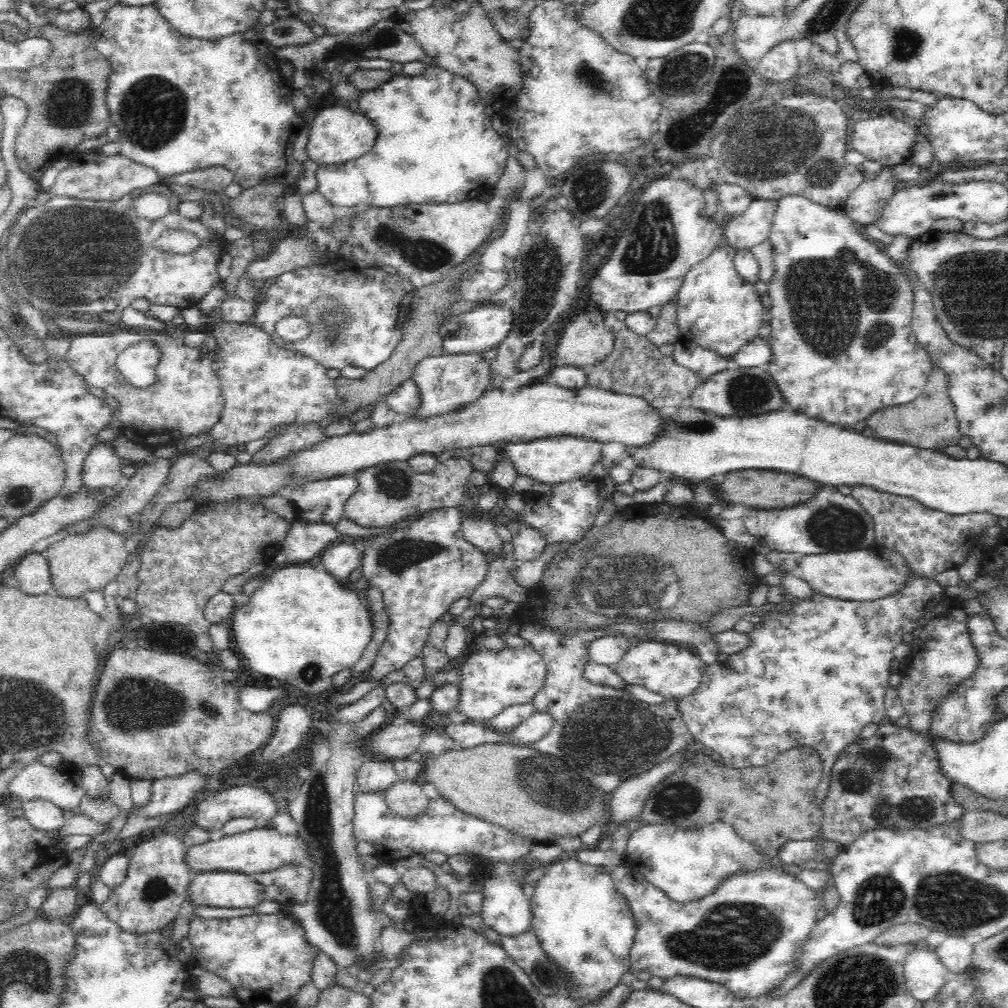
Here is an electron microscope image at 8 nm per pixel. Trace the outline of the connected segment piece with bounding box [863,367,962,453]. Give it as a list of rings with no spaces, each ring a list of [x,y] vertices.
[[[933,367],[929,380],[918,398],[897,407],[892,406],[892,408],[874,411],[863,421],[874,432],[876,439],[892,443],[906,443],[916,448],[944,453],[948,446],[958,445],[962,437],[947,388],[946,375],[939,368]]]

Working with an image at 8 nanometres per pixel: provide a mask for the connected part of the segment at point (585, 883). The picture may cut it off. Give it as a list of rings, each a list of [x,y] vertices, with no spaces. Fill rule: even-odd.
[[[572,854],[546,867],[544,876],[529,900],[531,930],[540,941],[544,955],[555,964],[565,980],[563,996],[579,1002],[580,1007],[601,999],[608,991],[621,983],[624,974],[630,973],[630,953],[637,934],[636,919],[626,897],[615,887],[608,868],[582,865]]]

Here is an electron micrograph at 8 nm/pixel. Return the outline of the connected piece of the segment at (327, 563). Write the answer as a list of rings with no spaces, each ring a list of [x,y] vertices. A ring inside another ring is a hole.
[[[347,539],[331,545],[323,553],[322,566],[337,582],[344,583],[348,576],[360,566],[360,553]]]

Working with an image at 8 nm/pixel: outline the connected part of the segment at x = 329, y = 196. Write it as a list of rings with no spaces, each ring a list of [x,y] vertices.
[[[427,65],[426,68],[419,74],[413,77],[407,77],[402,74],[395,75],[390,80],[380,83],[373,89],[365,90],[360,93],[358,98],[359,112],[362,113],[370,123],[374,125],[374,129],[377,132],[377,139],[372,147],[372,150],[368,151],[368,154],[360,158],[352,160],[352,162],[346,162],[346,164],[338,167],[322,166],[316,170],[318,177],[318,192],[331,204],[338,206],[350,206],[352,208],[358,207],[363,209],[367,206],[375,206],[378,208],[392,208],[398,205],[421,205],[421,204],[444,204],[460,202],[464,199],[478,199],[486,193],[490,193],[496,184],[498,178],[506,164],[508,164],[508,142],[498,135],[494,129],[492,129],[491,119],[485,110],[485,106],[480,100],[476,85],[470,82],[467,78],[464,78],[450,70],[440,68],[436,65]]]

